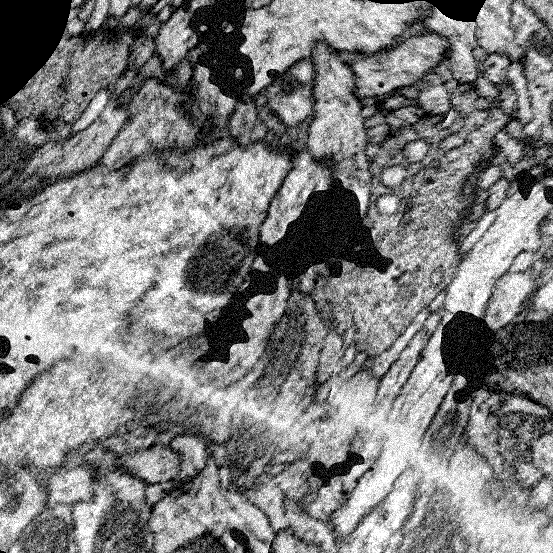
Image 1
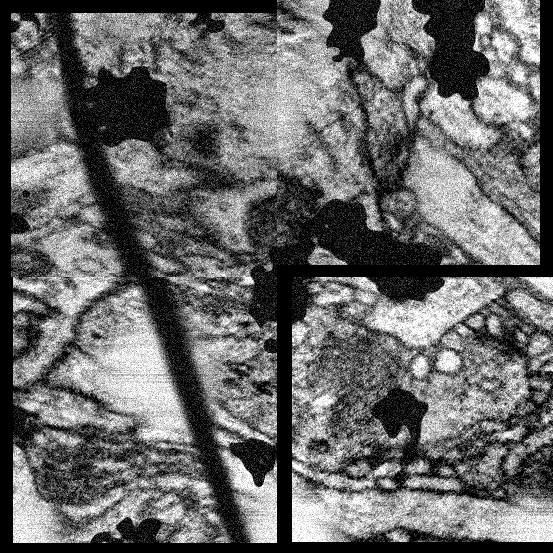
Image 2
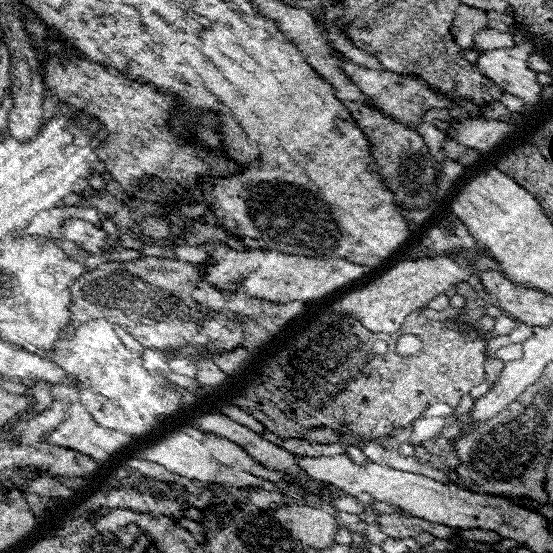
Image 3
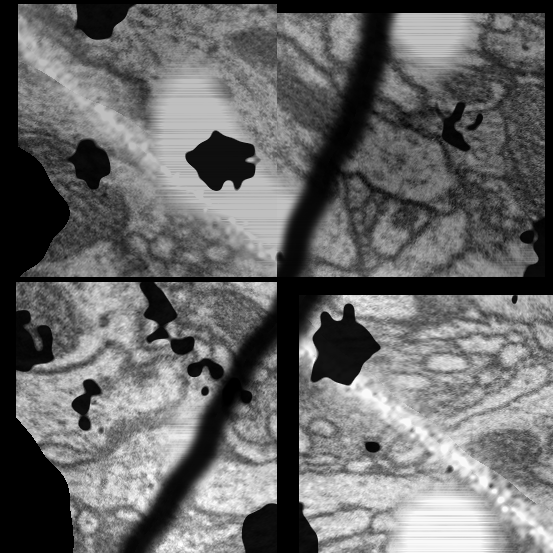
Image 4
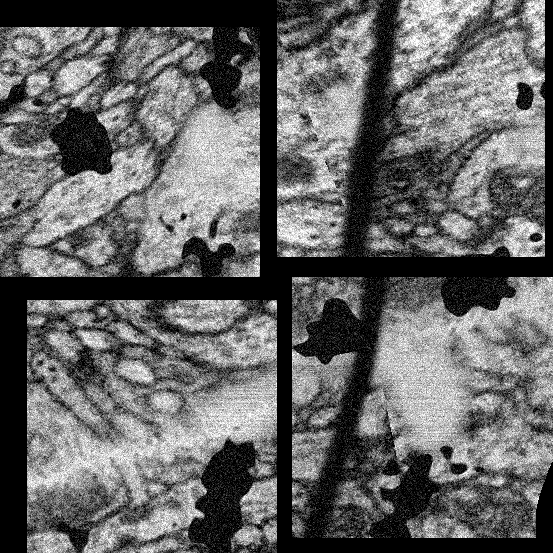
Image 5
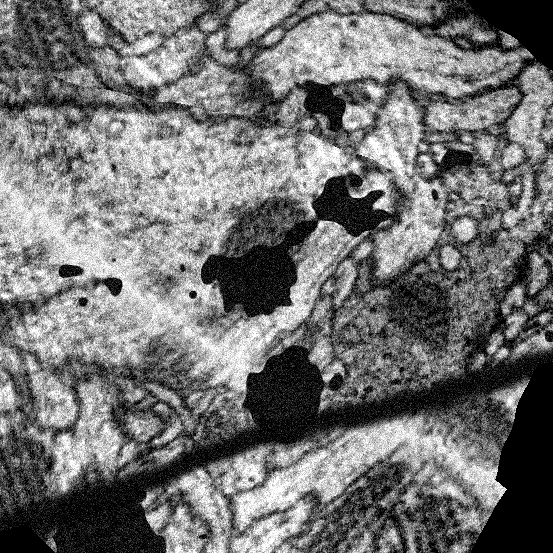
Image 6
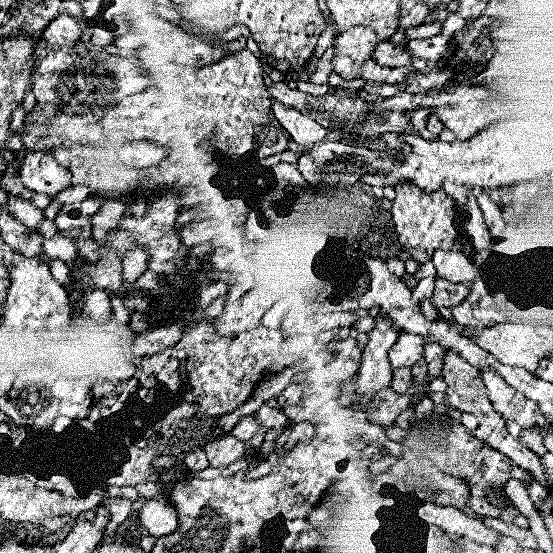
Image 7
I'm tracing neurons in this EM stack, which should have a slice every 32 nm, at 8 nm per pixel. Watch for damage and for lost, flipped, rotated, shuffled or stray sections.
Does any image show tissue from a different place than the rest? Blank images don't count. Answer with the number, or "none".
7

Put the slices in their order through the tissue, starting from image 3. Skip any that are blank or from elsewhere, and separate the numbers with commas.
3, 2, 6, 1, 5, 4

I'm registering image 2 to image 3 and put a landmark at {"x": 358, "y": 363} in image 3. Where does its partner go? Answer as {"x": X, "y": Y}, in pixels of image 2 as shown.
{"x": 400, "y": 382}

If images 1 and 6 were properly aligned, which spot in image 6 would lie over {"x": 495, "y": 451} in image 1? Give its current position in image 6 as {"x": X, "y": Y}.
{"x": 413, "y": 527}

